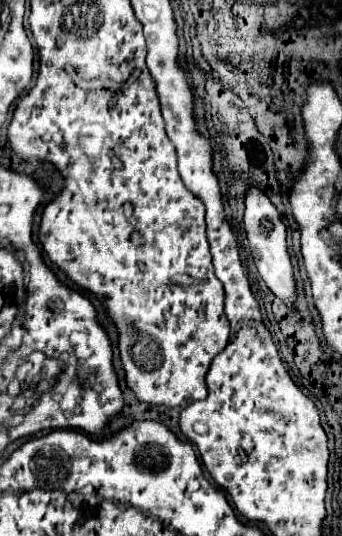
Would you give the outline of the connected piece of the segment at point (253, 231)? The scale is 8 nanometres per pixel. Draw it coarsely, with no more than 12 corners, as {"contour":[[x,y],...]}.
{"contour":[[247,186],[243,226],[261,278],[295,302],[285,226],[269,196]]}

